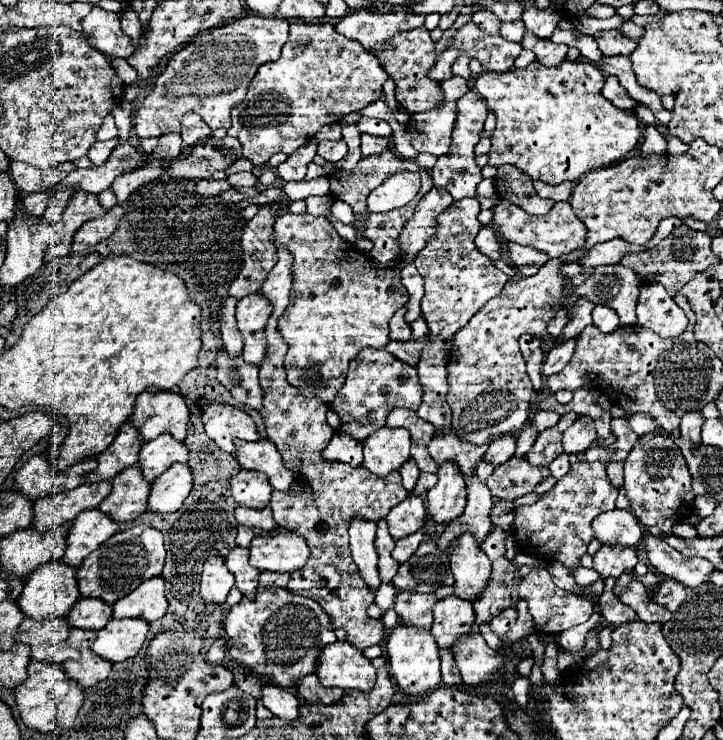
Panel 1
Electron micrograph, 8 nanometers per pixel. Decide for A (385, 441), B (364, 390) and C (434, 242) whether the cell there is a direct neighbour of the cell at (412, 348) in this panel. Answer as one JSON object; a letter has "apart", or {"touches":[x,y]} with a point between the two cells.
{"A":"apart","B":{"touches":[398,358]},"C":{"touches":[421,351]}}

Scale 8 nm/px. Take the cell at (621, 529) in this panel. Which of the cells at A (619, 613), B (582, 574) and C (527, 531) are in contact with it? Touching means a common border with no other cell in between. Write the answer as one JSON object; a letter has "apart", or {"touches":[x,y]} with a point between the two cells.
{"A":"apart","B":"apart","C":{"touches":[597,516]}}

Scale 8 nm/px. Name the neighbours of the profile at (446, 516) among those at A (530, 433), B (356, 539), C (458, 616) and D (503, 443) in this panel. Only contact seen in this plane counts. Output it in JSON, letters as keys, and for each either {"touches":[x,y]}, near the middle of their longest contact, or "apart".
{"A":"apart","B":"apart","C":"apart","D":"apart"}

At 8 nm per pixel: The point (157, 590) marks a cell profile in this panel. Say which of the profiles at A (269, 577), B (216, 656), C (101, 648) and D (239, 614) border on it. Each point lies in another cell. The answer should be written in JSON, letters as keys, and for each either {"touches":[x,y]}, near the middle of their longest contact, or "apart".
{"A":"apart","B":"apart","C":{"touches":[130,618]},"D":"apart"}

